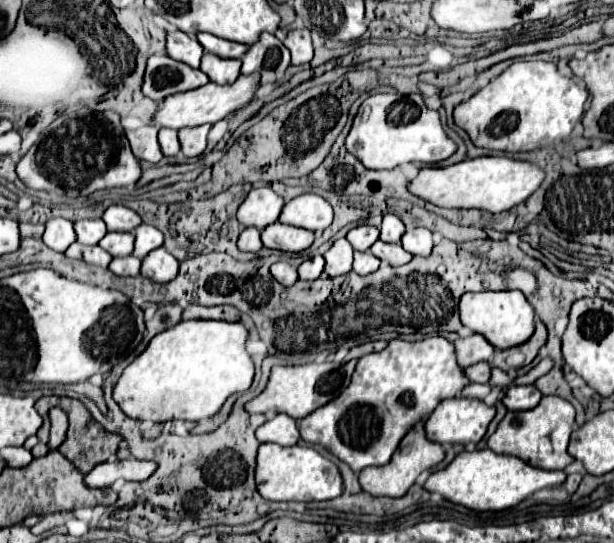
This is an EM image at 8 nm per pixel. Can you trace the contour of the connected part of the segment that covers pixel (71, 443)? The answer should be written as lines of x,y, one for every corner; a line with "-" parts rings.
51,395
51,397
39,397
37,403
35,403
35,409
37,409
39,415
43,417
43,427
39,427
39,431
37,431
39,443
31,449
33,457
41,457
41,455
47,455
47,453
49,453
49,449
47,449
47,439
49,439
49,417
47,417
47,411
49,411
51,407
61,407
61,409
67,413
67,417
69,417
67,437
65,437
63,445
59,447
59,453
63,453
63,457
67,457
79,471
89,473
95,465
105,463
105,461
109,461
109,459
115,459
115,453
117,453
117,447
119,447
119,443
121,443
121,437
119,437
119,435
113,435
113,433
105,433
103,429
101,429
101,433
87,433
87,425
89,425
89,421
91,421
91,415
89,415
89,411
83,407
83,403
77,401
77,399
55,397
55,395

